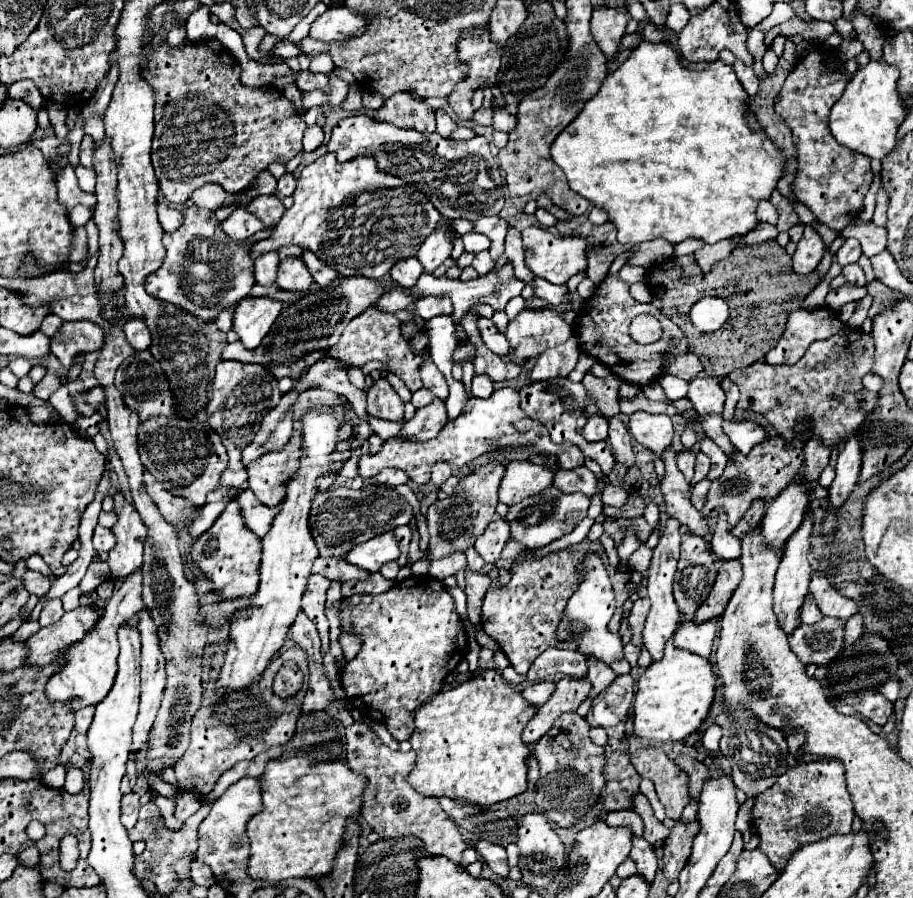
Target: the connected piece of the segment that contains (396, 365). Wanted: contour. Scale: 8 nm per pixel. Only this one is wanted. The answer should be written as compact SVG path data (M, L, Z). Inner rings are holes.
M374 304L370 308L366 308L360 314L360 318L354 318L346 326L346 330L342 332L338 344L332 346L332 350L328 350L326 356L338 358L344 368L350 368L350 366L362 368L370 360L380 360L380 362L388 364L390 372L394 372L408 386L410 392L416 392L416 390L422 388L420 374L418 374L418 366L422 364L422 356L420 354L414 354L410 350L408 340L402 338L402 334L400 334L400 320L394 314L376 310Z

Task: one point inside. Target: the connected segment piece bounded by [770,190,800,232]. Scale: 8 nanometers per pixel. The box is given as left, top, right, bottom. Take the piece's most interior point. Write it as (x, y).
(787, 216)

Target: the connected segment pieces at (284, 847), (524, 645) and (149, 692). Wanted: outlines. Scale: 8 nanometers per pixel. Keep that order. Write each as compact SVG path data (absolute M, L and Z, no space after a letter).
M292 756L268 762L258 780L264 808L248 820L246 828L250 838L248 874L266 882L328 874L342 846L346 818L360 816L366 778L352 772L346 764L304 764L304 758Z
M582 540L580 544L574 544L566 550L552 552L544 556L542 560L530 562L524 560L524 552L518 554L518 564L514 564L514 572L510 576L510 582L504 588L488 590L484 598L484 620L482 628L484 632L500 644L500 650L510 660L512 668L518 674L526 674L532 666L532 644L534 638L548 638L550 622L558 622L564 610L566 600L576 588L576 562L588 552L588 550L600 550L600 542Z
M142 608L138 612L138 630L142 634L142 694L140 694L140 712L134 724L132 752L138 752L148 740L148 732L154 724L166 680L164 654L160 650L156 624L152 622L148 608Z

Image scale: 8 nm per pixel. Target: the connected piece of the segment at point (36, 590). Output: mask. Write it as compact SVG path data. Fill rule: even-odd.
M26 570L26 574L22 576L24 580L24 586L30 594L36 594L36 596L42 596L48 592L50 588L50 576L44 576L42 572L34 572L34 570Z

